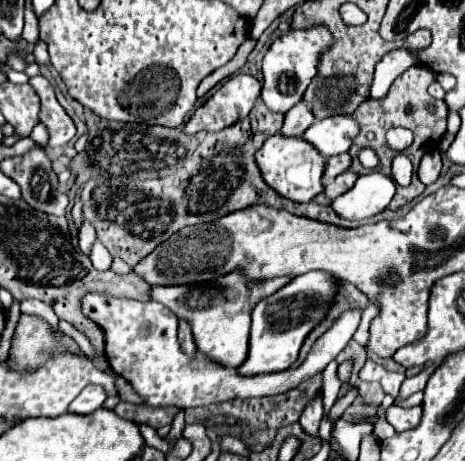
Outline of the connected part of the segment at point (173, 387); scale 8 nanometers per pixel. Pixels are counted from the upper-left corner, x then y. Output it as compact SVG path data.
M90 291L82 297L82 313L104 331L104 353L114 373L124 377L146 399L150 407L174 405L182 409L204 407L232 399L278 395L298 387L302 381L310 379L336 359L336 355L346 347L346 343L358 329L362 315L360 311L346 311L334 323L334 327L314 343L314 349L298 369L262 375L240 375L238 369L228 369L200 351L196 351L194 357L188 357L178 341L178 317L156 301L134 301Z

